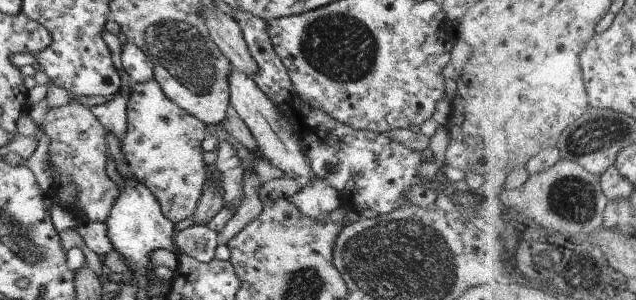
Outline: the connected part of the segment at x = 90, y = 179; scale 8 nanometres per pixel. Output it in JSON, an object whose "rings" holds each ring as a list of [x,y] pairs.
{"rings":[[[70,101],[66,106],[49,108],[44,114],[44,120],[36,125],[30,116],[23,114],[16,120],[16,132],[23,137],[29,137],[37,130],[48,136],[48,156],[58,176],[74,184],[74,194],[78,202],[79,216],[87,222],[100,222],[108,218],[112,200],[118,196],[116,185],[106,174],[108,153],[106,149],[106,134],[104,126],[92,115],[88,107],[78,102]]]}

